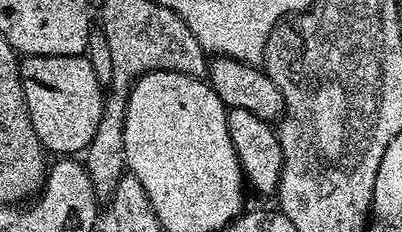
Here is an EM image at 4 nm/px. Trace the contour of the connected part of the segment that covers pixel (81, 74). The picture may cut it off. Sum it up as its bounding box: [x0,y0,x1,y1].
[19,56,105,155]

